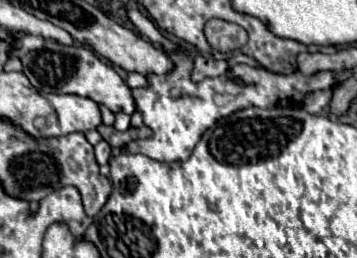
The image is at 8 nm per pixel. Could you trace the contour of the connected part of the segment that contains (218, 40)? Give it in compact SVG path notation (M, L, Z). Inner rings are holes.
M215 18L205 24L205 36L211 48L219 52L239 50L247 42L247 32L241 26L225 20L215 20Z

